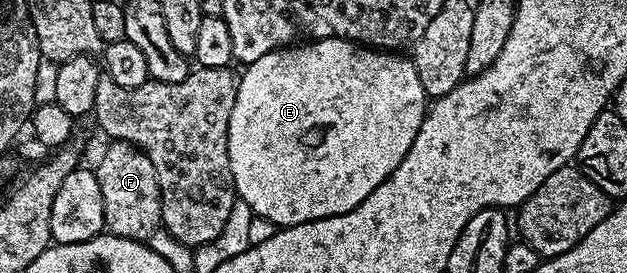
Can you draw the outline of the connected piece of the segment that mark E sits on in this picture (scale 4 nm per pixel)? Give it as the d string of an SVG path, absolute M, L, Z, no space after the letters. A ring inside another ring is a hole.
M319 38L306 41L304 44L293 44L288 48L272 50L267 56L259 56L259 60L248 63L244 67L245 75L240 75L235 96L235 108L231 108L231 124L227 136L227 152L231 164L231 176L233 186L237 189L238 199L246 201L254 212L254 215L265 217L274 223L277 228L314 222L320 218L339 216L343 212L351 212L407 156L411 148L411 140L415 140L415 132L419 132L419 124L423 124L427 113L427 95L423 84L419 84L419 72L415 72L412 61L397 52L382 52L380 49L372 49L355 42L348 42L346 38Z

